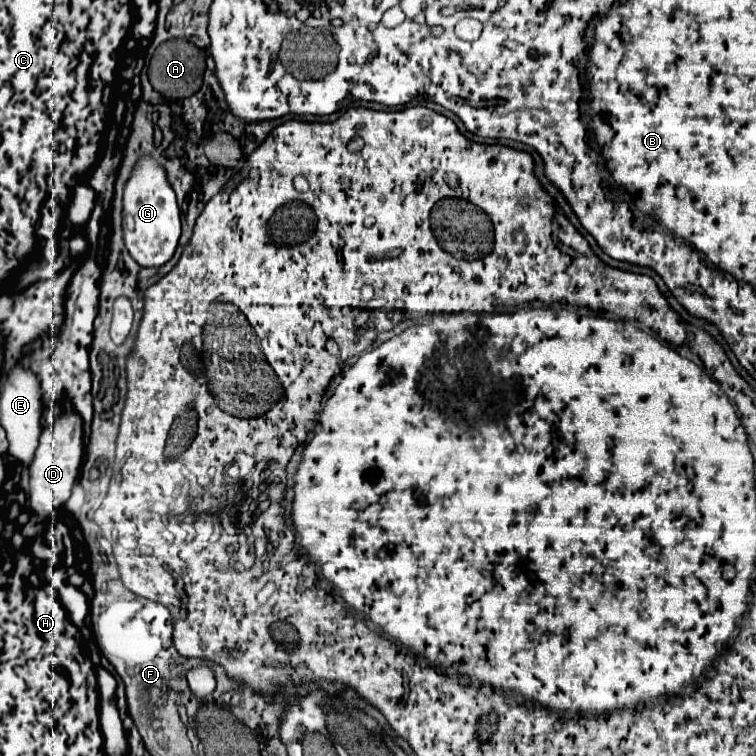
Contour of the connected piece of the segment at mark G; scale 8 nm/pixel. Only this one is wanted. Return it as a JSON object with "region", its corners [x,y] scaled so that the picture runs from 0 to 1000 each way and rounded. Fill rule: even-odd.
{"region":[[[189,208],[173,229],[173,237],[165,245],[163,261],[163,311],[165,327],[171,329],[173,340],[187,353],[213,353],[218,351],[231,329],[239,311],[239,282],[234,274],[231,253],[226,250],[218,224],[205,216],[200,208]]]}

